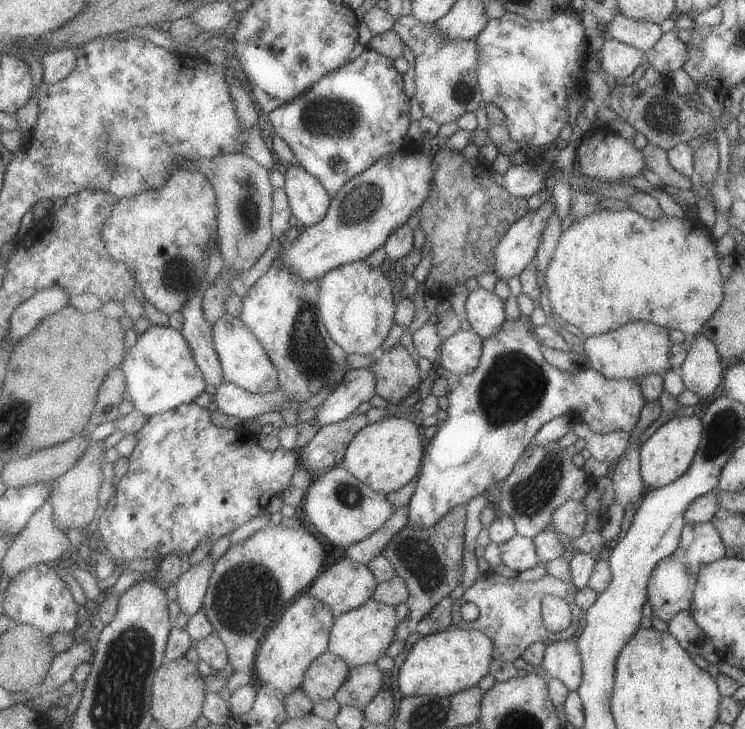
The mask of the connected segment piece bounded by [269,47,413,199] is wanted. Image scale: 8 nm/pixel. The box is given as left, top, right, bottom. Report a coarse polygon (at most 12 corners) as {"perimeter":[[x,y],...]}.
{"perimeter":[[367,47],[269,116],[334,199],[406,147],[413,98]]}

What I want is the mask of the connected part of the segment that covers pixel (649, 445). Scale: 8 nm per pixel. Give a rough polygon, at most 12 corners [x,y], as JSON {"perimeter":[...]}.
{"perimeter":[[698,416],[660,426],[641,445],[641,478],[663,488],[692,465]]}

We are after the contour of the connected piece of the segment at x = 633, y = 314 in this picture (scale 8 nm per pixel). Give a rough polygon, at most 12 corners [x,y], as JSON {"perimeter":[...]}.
{"perimeter":[[602,209],[546,278],[584,338],[645,321],[687,337],[723,302],[701,220]]}

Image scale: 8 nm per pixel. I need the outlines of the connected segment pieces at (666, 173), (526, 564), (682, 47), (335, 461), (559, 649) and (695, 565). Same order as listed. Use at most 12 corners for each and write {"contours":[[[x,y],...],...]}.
{"contours":[[[648,142],[642,149],[648,169],[665,187],[692,189],[670,164],[668,151]],[[535,540],[500,545],[503,563],[522,573],[542,565]],[[675,27],[645,52],[650,66],[667,75],[688,60]],[[358,414],[322,428],[300,450],[317,475],[344,464],[369,424]],[[578,644],[549,646],[543,670],[578,691],[583,664]],[[711,521],[687,523],[652,572],[653,616],[689,610],[699,571],[728,554]]]}

